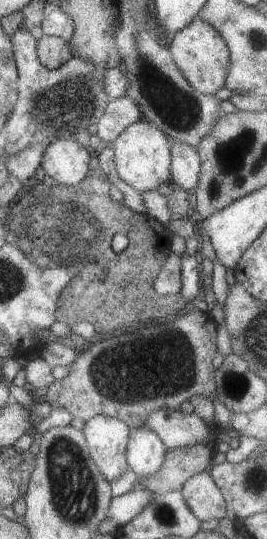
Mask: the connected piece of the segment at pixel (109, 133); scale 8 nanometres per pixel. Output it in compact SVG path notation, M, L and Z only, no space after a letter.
M117 97L111 99L102 116L98 118L96 123L96 135L101 139L103 145L111 144L120 132L141 119L138 106L126 97Z

